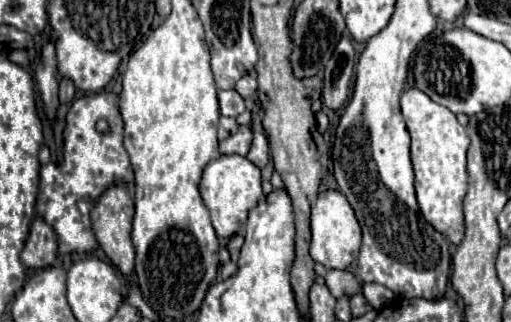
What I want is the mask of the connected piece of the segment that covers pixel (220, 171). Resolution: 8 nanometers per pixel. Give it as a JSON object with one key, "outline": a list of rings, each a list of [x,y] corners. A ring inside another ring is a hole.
{"outline":[[[237,154],[219,156],[217,160],[213,160],[205,166],[199,190],[201,190],[201,198],[207,206],[207,210],[211,212],[211,222],[213,222],[213,228],[215,228],[217,236],[231,238],[235,232],[241,230],[241,226],[247,220],[249,210],[255,208],[259,198],[263,196],[263,192],[261,192],[261,172],[245,156],[237,156]]]}

